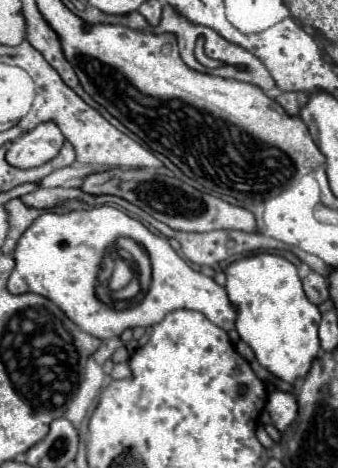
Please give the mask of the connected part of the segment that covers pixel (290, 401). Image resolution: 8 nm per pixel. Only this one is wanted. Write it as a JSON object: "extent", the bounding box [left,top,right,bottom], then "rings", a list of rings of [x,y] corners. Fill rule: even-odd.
{"extent":[267,392,297,432],"rings":[[[271,392],[267,400],[267,412],[273,426],[283,432],[297,416],[297,396],[293,392]]]}

